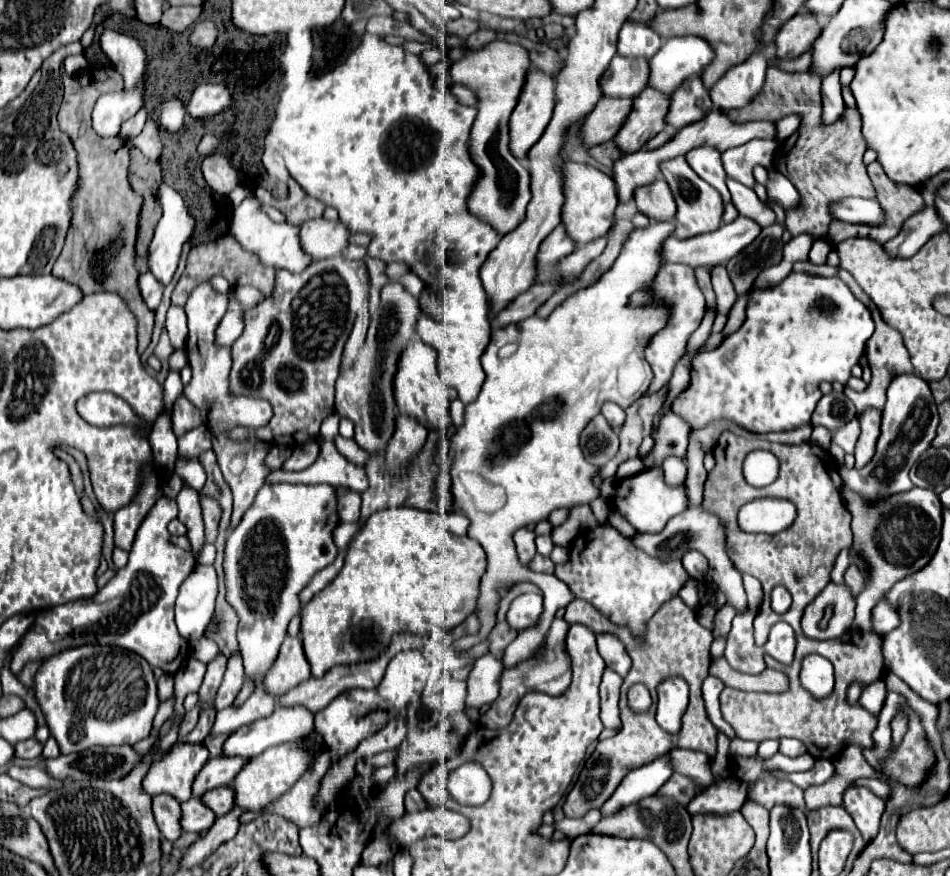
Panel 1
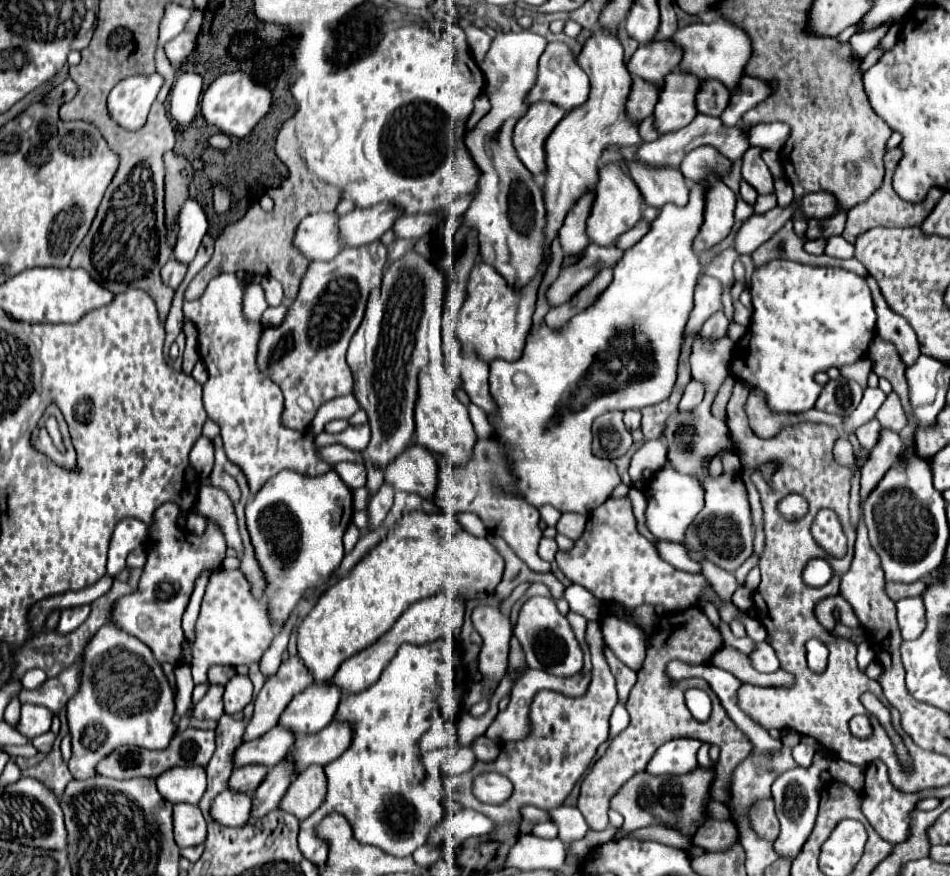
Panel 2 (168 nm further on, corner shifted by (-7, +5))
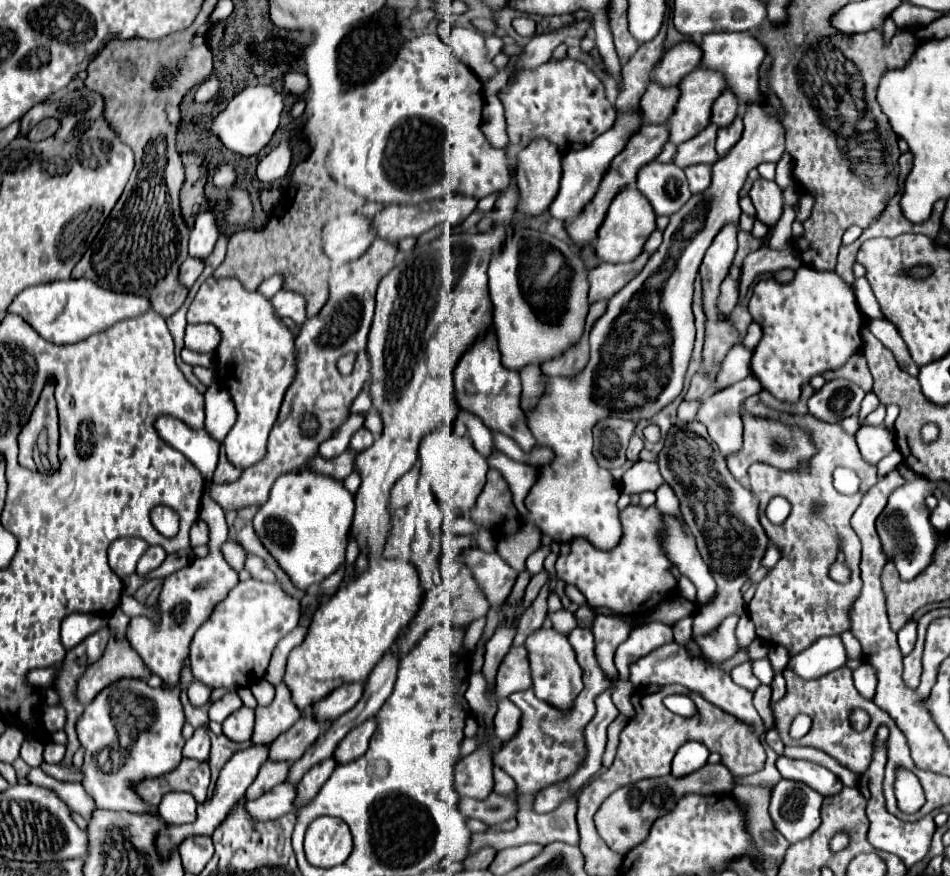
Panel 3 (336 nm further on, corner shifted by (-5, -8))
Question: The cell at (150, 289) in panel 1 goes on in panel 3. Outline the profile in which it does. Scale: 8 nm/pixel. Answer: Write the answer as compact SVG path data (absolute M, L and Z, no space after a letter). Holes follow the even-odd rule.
M187 258L185 264L181 266L179 280L181 280L187 288L191 288L191 286L195 284L195 280L201 276L203 268L205 268L205 260L201 260L201 258Z

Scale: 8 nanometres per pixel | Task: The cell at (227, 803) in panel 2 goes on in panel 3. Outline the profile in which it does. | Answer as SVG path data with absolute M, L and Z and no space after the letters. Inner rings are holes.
M285 782L269 790L261 798L247 802L247 808L249 814L255 816L255 820L275 820L283 814L297 812L295 800L297 800L297 784Z

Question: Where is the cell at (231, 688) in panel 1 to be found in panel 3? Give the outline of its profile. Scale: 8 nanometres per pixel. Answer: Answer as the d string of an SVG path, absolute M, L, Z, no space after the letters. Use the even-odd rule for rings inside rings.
M243 706L223 722L223 734L233 742L247 742L253 736L253 726L255 726L255 712Z

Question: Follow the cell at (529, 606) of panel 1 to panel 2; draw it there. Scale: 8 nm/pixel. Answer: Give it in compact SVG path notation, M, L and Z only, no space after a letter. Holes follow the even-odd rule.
M553 597L527 599L519 611L517 623L513 627L513 635L519 639L519 643L525 651L527 667L531 667L531 669L543 669L543 671L559 675L559 677L571 677L583 667L581 647L567 623L565 615L561 615L557 611Z

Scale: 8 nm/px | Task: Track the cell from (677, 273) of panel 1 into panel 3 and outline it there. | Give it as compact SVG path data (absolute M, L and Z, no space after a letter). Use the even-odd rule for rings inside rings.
M725 278L725 282L721 284L721 294L719 294L719 308L729 314L733 312L733 308L737 306L739 300L739 280L733 278Z

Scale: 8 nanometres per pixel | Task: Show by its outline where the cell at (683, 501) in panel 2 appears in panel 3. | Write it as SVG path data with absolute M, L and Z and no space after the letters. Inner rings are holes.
M665 516L665 524L667 524L667 528L663 532L665 550L669 552L669 558L673 558L673 564L679 568L679 572L695 584L695 588L697 588L695 602L699 606L703 606L715 594L713 576L709 576L709 568L703 562L703 558L699 556L699 550L695 548L693 534L687 534L681 528L681 524L671 516Z

